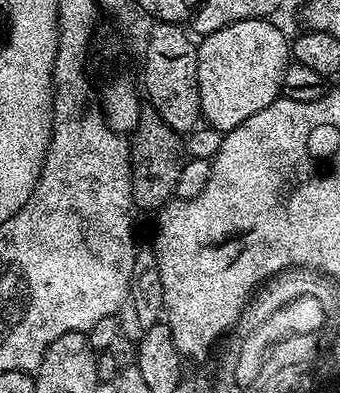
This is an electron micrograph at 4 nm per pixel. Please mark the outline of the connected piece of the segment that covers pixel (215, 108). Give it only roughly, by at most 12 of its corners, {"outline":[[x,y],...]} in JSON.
{"outline":[[247,19],[199,40],[203,122],[281,98],[290,39]]}

